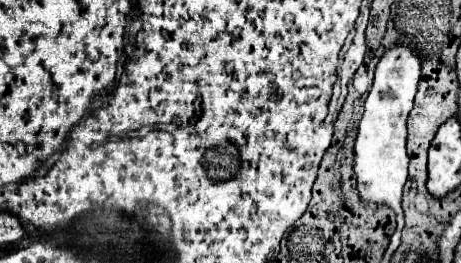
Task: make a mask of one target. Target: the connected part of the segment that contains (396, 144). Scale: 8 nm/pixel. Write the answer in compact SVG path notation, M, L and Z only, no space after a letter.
M393 46L389 48L383 58L377 64L375 70L375 80L371 86L371 92L365 102L365 112L359 122L359 134L355 140L355 174L357 174L357 188L361 194L361 200L365 202L375 202L375 204L387 204L395 210L397 214L397 232L395 232L395 246L397 246L397 236L403 230L403 208L401 208L401 192L407 182L407 164L409 156L405 150L405 138L407 138L407 116L413 108L413 98L417 94L417 84L421 78L421 60L419 56L409 48L409 46Z

